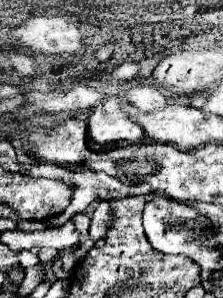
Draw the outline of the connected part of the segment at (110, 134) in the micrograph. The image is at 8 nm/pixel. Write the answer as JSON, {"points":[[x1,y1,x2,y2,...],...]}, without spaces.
{"points":[[111,96,103,106,93,110,93,114,89,116,87,134,99,146,115,142,137,144,145,136,143,130,139,130,139,126,127,114,123,114,119,100,125,100,125,96]]}

